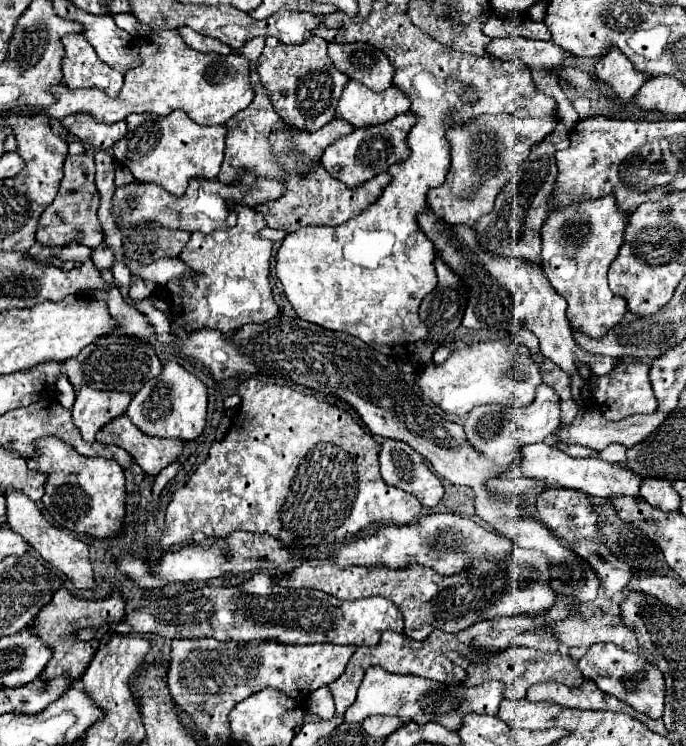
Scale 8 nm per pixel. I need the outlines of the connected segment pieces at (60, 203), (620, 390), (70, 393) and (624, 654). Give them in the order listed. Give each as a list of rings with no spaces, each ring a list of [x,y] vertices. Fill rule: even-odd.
[[[88,148],[84,154],[78,154],[78,156],[68,154],[68,158],[64,162],[64,180],[60,184],[58,196],[40,216],[38,230],[36,230],[38,244],[40,246],[44,246],[44,244],[64,246],[70,240],[78,240],[80,244],[98,248],[104,238],[102,226],[96,216],[98,206],[100,206],[100,194],[94,184],[94,152]]]
[[[618,362],[614,370],[604,376],[592,376],[590,382],[594,384],[594,398],[598,402],[600,412],[608,420],[622,420],[632,414],[650,414],[656,410],[656,398],[648,380],[650,366],[646,362]]]
[[[60,376],[58,378],[58,384],[56,384],[56,398],[58,398],[58,402],[64,406],[64,408],[72,408],[72,404],[74,404],[74,396],[76,396],[76,392],[74,392],[74,388],[72,388],[72,384],[68,382],[68,378],[66,376]]]
[[[596,644],[586,652],[582,660],[578,660],[578,668],[582,670],[584,678],[594,680],[602,692],[616,696],[618,700],[624,700],[634,710],[650,718],[662,718],[664,714],[664,676],[644,656],[628,652],[624,648],[616,648],[616,644]]]

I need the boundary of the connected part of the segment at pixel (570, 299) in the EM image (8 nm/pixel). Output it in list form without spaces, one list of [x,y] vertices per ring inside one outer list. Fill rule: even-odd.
[[[602,196],[600,200],[580,200],[580,204],[558,208],[542,226],[544,274],[554,290],[566,298],[572,328],[582,330],[590,338],[604,336],[626,312],[626,300],[614,296],[606,282],[606,272],[624,244],[626,224],[628,212],[616,208],[616,196]],[[574,236],[580,236],[580,242],[574,242]]]

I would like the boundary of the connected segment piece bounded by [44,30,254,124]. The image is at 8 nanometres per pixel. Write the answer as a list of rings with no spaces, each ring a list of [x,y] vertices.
[[[178,30],[152,32],[140,42],[140,68],[124,76],[124,86],[118,98],[110,98],[102,90],[82,88],[72,90],[64,84],[52,88],[56,104],[44,110],[50,118],[62,120],[76,112],[88,112],[106,124],[120,122],[132,112],[156,112],[168,116],[174,110],[184,110],[198,124],[226,124],[234,114],[248,108],[254,100],[250,84],[250,64],[240,54],[202,54],[184,44]]]

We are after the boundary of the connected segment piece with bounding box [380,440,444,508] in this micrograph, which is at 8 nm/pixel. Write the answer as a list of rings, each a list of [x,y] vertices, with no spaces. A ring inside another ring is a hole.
[[[384,440],[380,470],[386,484],[416,496],[426,508],[434,508],[444,496],[444,486],[428,468],[426,460],[404,442]]]

